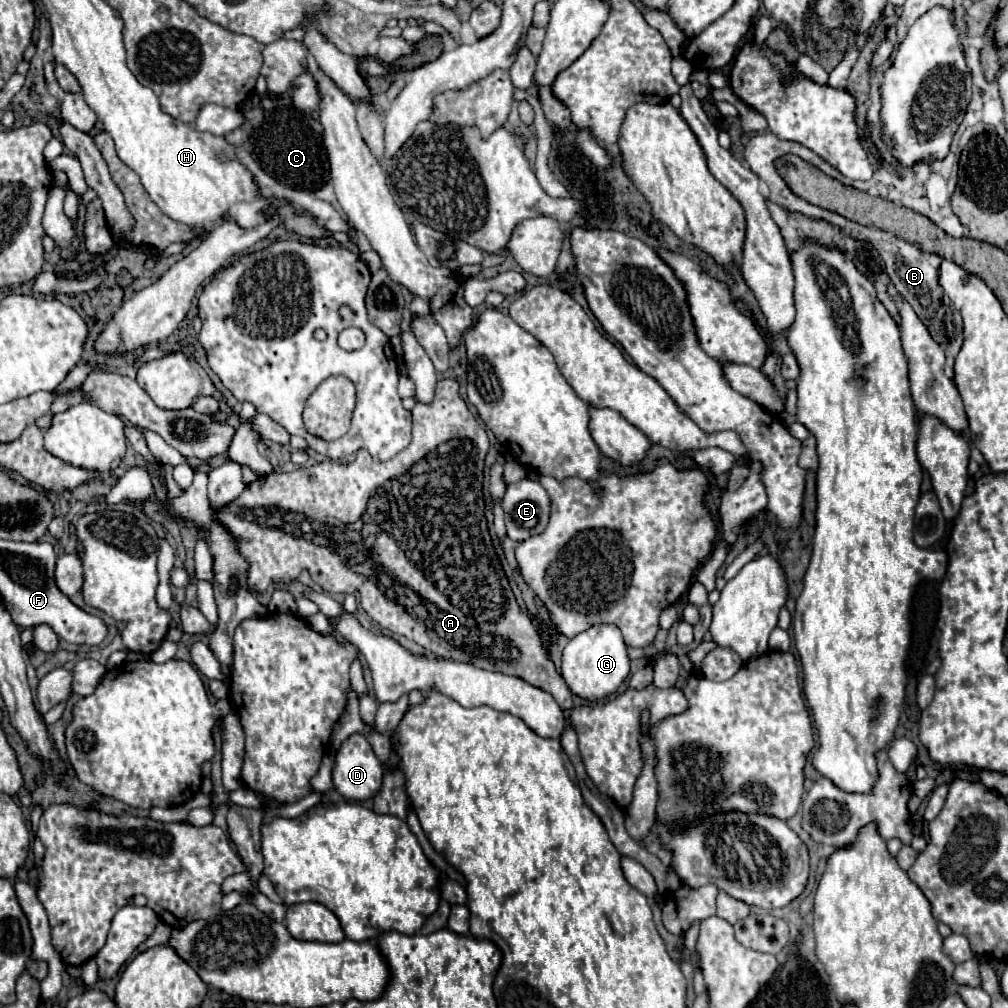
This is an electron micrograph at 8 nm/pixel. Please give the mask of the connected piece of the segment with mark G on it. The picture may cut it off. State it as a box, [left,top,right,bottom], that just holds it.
[562,624,630,702]

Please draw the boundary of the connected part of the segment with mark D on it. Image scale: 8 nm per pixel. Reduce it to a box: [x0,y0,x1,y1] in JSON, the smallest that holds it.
[334,734,384,800]

